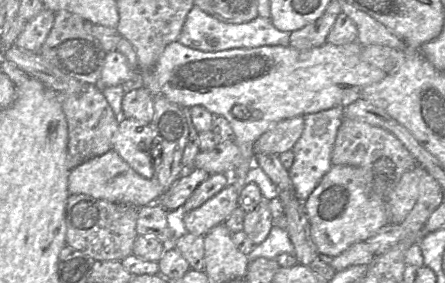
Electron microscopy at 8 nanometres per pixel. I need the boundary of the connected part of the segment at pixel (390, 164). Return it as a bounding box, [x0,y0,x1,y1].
[332,119,416,199]

